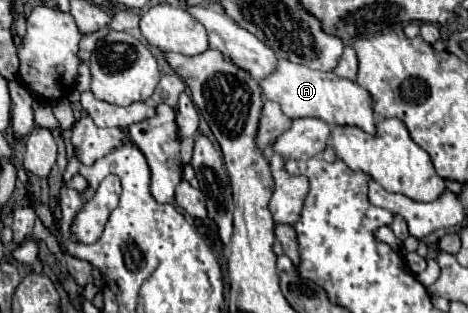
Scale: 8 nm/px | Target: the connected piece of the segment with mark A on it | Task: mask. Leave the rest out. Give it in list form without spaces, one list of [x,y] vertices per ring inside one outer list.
[[[277,59],[277,67],[273,73],[269,73],[265,79],[259,81],[261,93],[265,99],[275,101],[281,105],[281,111],[289,119],[299,117],[317,117],[323,119],[329,125],[355,125],[361,127],[365,133],[375,131],[375,113],[373,113],[373,101],[369,99],[369,93],[359,87],[357,83],[349,79],[341,79],[335,73],[325,71],[313,71],[305,65],[291,63],[289,59]]]

